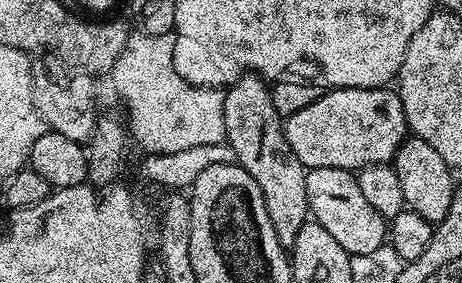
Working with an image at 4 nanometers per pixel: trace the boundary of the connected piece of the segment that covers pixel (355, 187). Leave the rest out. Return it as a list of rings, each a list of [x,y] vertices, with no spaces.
[[[312,168],[306,174],[306,206],[317,224],[324,226],[351,257],[372,254],[388,240],[388,224],[372,206],[368,206],[360,191],[358,177],[344,168]]]

